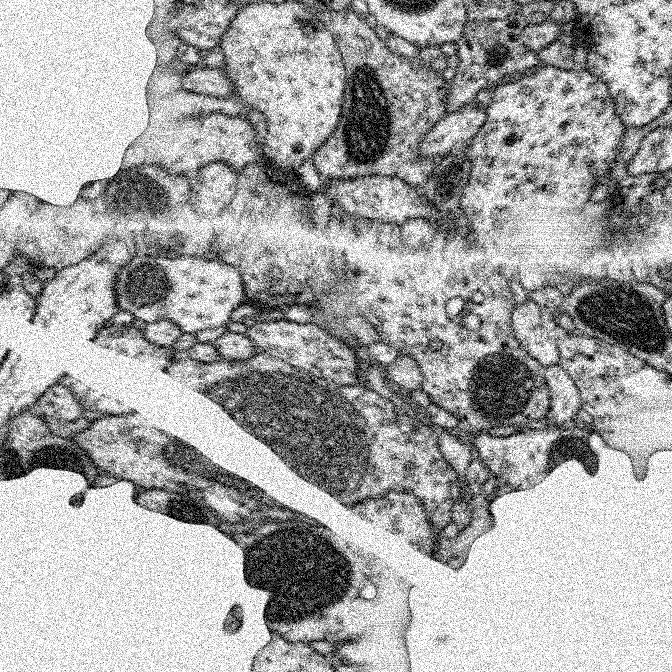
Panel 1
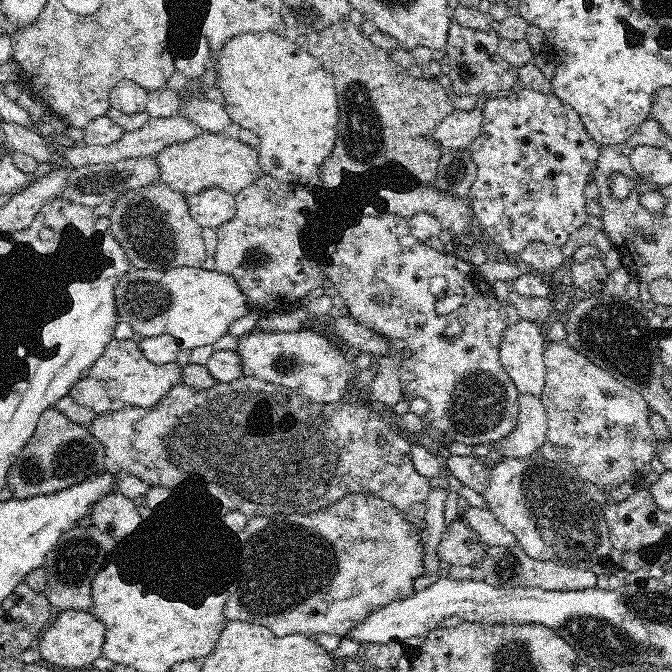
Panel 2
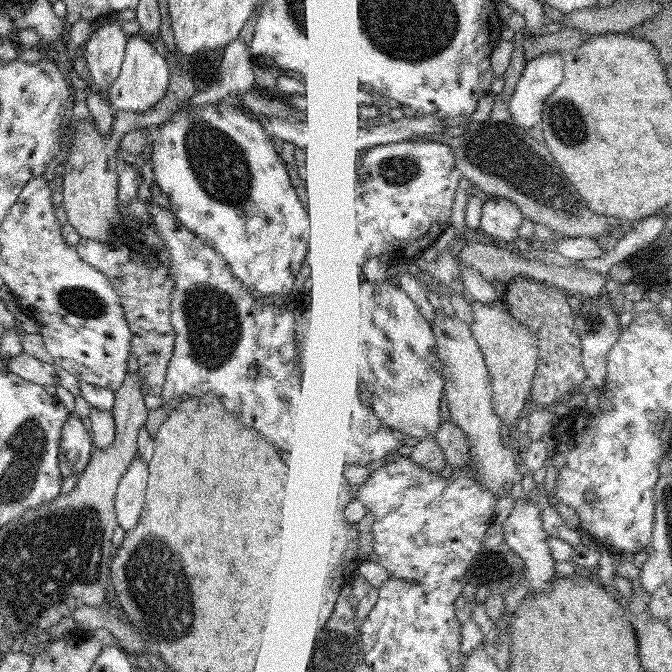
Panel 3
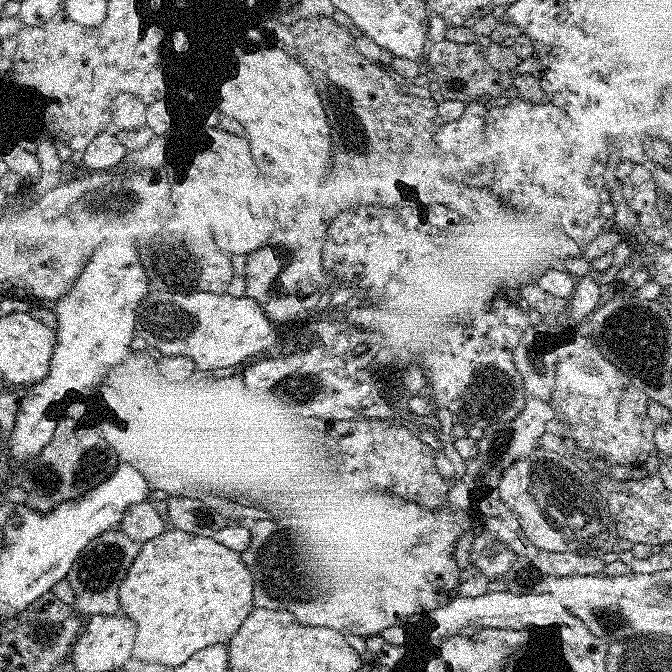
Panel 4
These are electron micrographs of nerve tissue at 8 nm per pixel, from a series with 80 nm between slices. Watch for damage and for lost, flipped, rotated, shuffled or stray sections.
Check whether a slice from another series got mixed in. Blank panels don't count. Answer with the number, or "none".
3

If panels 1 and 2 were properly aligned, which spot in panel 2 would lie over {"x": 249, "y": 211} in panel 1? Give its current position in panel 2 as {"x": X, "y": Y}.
{"x": 254, "y": 217}

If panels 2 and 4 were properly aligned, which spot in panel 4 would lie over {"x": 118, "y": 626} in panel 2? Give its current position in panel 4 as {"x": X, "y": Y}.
{"x": 140, "y": 626}

